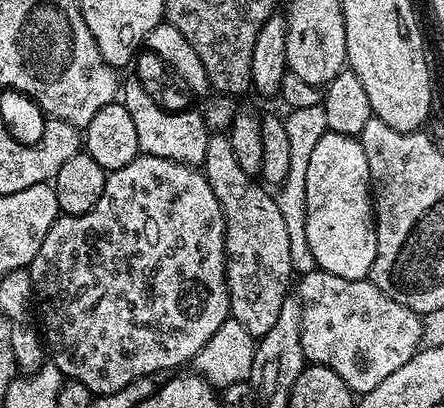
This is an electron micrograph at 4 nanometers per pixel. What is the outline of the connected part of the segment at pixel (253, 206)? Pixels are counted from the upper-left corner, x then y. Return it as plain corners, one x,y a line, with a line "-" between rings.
209,135
202,171
224,215
224,277
230,298
228,311
231,319
242,322
253,338
259,338
274,327
274,321
282,311
282,302
290,295
288,283
294,280
285,219
276,205
276,196
238,166
234,146
230,146
227,135

